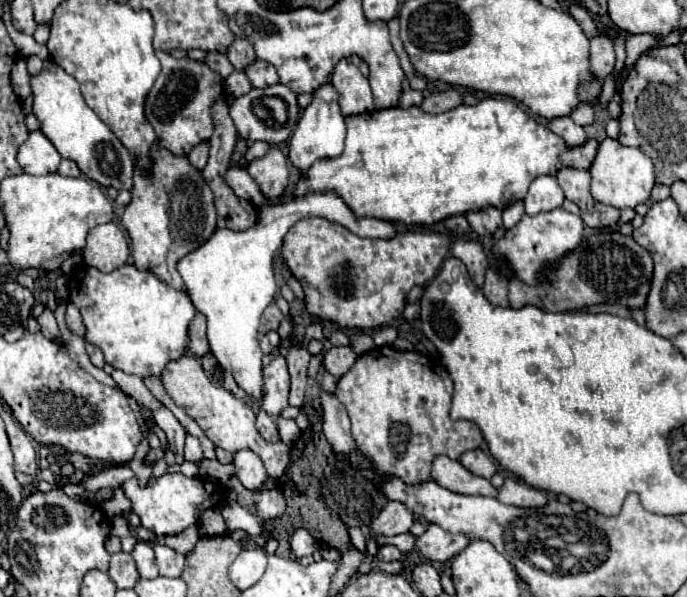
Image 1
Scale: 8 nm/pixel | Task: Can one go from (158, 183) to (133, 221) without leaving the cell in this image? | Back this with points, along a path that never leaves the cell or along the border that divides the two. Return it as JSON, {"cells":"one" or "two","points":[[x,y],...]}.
{"cells":"one","points":[[145,200]]}

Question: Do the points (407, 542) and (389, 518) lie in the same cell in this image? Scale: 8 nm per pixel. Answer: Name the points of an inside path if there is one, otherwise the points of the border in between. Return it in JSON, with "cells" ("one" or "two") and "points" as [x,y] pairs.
{"cells":"two","points":[[373,541],[377,536],[392,537],[400,534],[409,533]]}

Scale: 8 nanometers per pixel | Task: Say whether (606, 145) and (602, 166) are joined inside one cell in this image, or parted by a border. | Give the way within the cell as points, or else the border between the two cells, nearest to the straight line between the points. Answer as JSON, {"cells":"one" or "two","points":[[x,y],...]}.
{"cells":"one","points":[[606,156]]}

